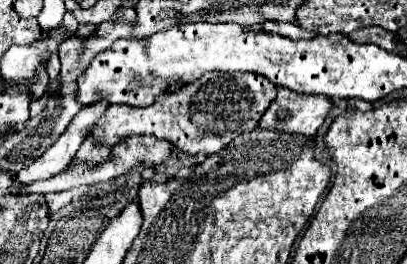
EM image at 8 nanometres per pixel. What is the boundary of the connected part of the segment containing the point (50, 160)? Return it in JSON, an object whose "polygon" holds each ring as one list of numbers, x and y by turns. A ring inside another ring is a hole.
{"polygon":[[97,101,97,105,85,105,67,125,65,133,37,159,33,161,33,165,21,169,21,173,17,173,17,183,27,185,39,179,49,179,57,173,61,173,71,159,75,157,77,149,81,147,83,139,87,137,89,129,93,125,97,125,101,113,105,113,109,105,105,105,105,101]]}

